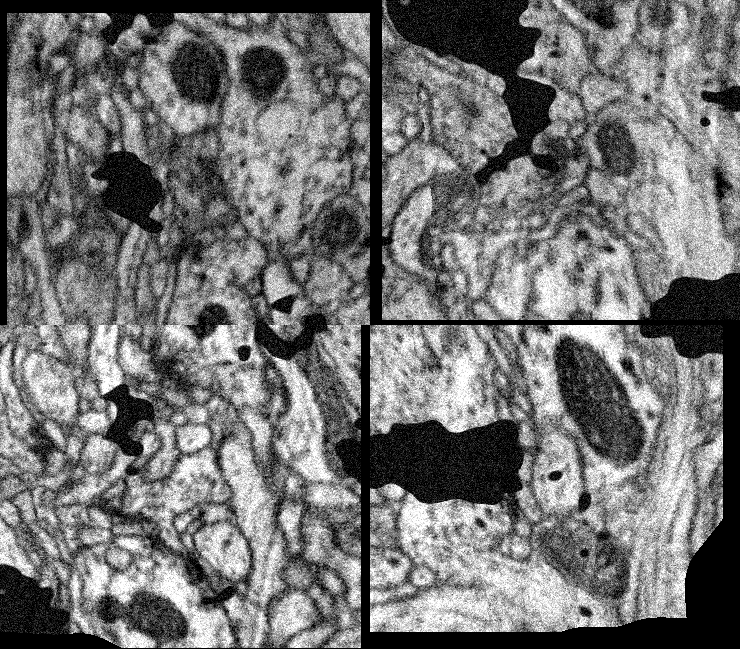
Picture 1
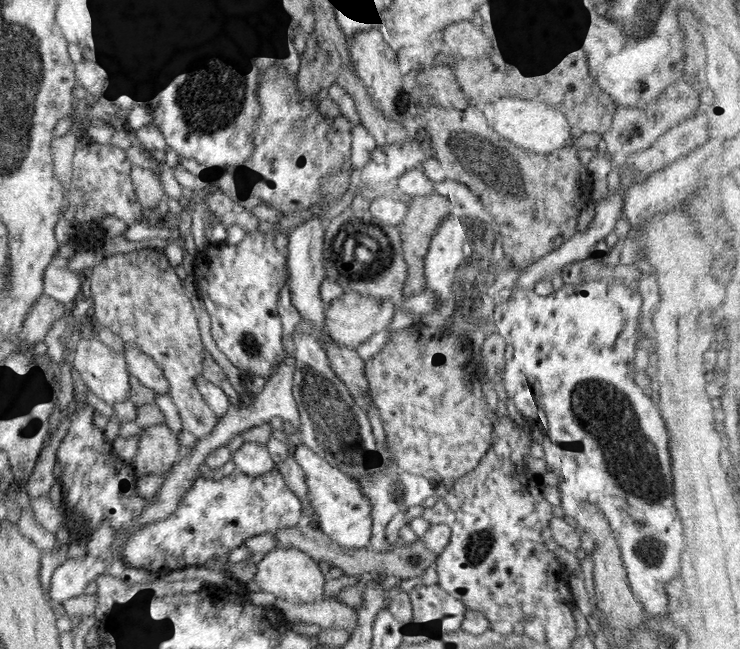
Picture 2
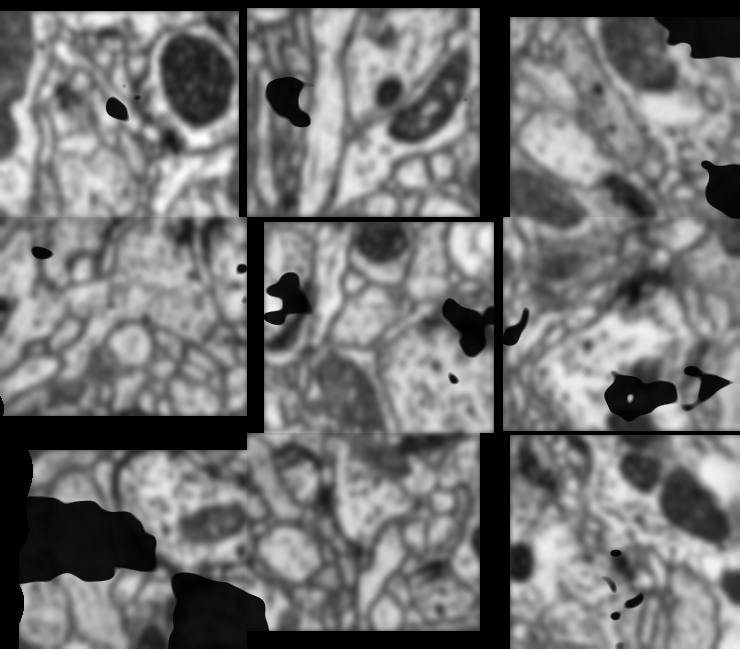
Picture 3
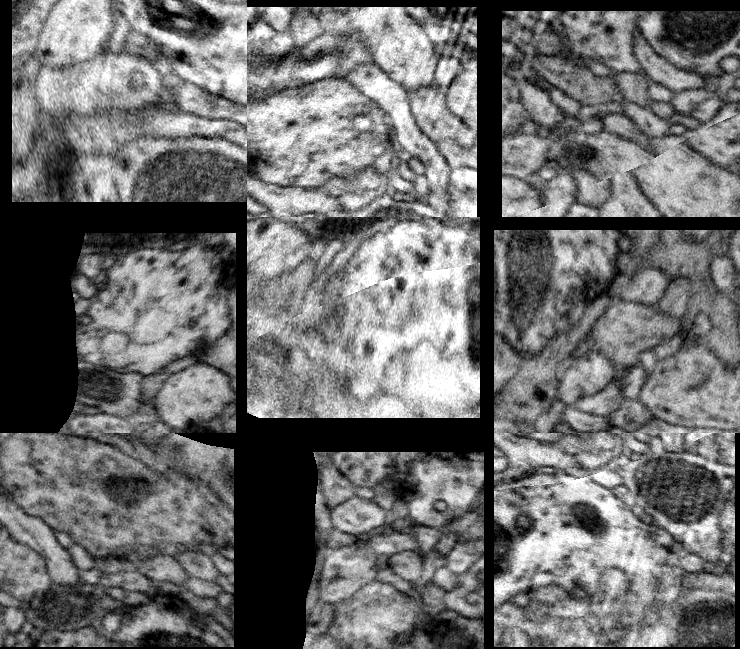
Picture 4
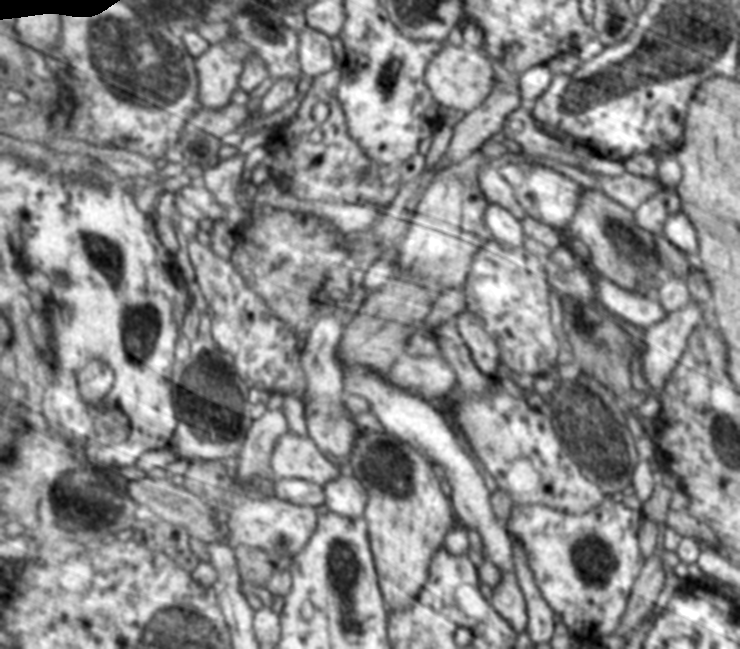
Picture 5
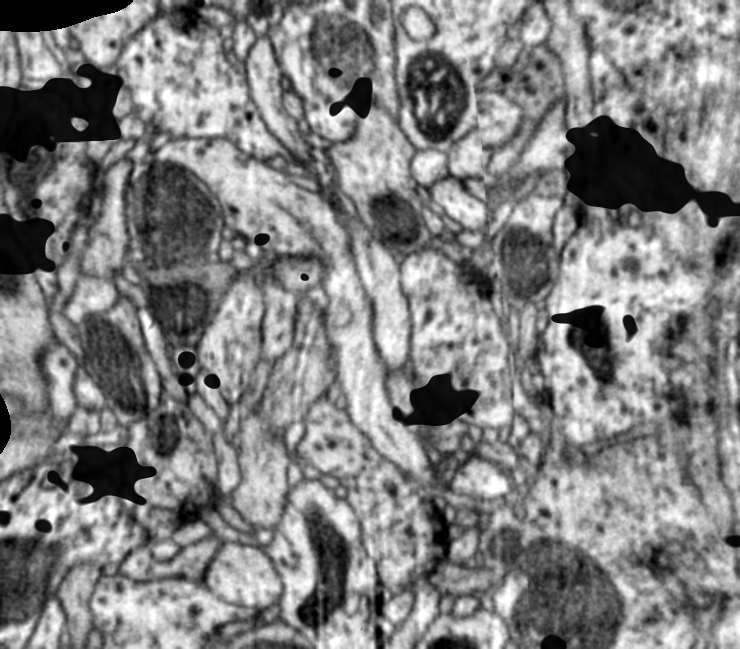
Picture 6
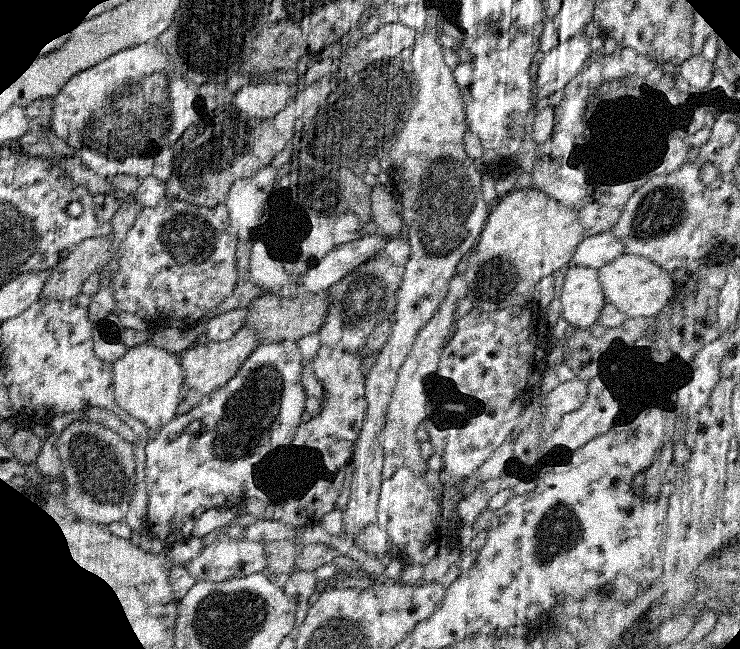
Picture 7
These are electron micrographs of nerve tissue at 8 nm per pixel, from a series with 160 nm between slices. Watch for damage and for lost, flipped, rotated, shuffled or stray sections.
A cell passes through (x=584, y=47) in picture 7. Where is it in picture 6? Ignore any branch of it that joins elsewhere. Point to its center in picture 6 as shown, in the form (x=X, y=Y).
(x=263, y=74)

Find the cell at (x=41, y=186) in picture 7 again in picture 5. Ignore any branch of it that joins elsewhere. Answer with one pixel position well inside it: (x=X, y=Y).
(x=631, y=100)

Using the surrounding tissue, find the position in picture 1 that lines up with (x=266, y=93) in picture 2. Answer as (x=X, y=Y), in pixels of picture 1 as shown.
(x=251, y=74)

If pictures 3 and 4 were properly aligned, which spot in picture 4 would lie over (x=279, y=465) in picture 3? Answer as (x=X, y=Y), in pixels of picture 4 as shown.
(x=516, y=417)

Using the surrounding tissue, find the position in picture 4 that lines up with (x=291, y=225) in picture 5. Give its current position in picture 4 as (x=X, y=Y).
(x=280, y=130)

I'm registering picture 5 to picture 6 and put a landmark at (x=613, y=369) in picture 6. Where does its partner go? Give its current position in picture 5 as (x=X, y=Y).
(x=99, y=281)

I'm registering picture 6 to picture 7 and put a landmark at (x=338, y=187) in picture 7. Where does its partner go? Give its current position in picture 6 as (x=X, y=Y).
(x=211, y=285)

